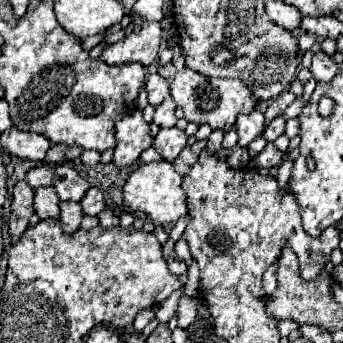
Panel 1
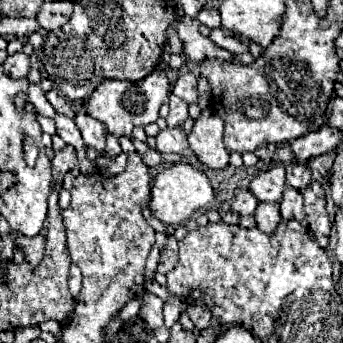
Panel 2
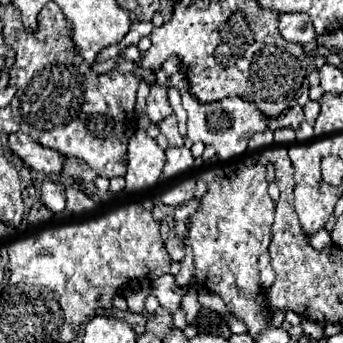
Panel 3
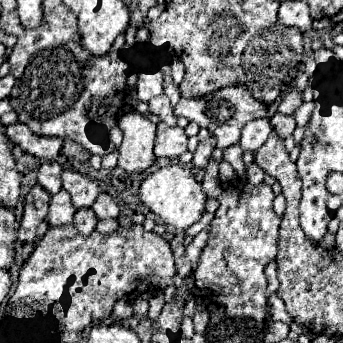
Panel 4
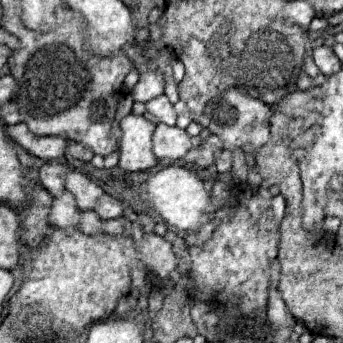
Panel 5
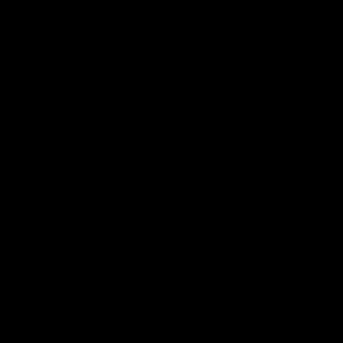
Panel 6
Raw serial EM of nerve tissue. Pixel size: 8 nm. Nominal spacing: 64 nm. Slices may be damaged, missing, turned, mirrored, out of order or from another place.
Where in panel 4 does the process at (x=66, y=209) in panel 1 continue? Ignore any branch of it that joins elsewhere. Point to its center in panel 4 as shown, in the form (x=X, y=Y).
(x=84, y=221)

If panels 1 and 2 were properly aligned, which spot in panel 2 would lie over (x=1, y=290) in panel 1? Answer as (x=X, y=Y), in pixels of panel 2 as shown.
(x=341, y=290)

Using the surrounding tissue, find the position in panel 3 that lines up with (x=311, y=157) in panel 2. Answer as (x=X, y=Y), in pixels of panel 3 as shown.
(x=36, y=170)

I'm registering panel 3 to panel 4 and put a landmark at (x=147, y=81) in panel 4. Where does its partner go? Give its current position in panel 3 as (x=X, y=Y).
(x=153, y=99)

